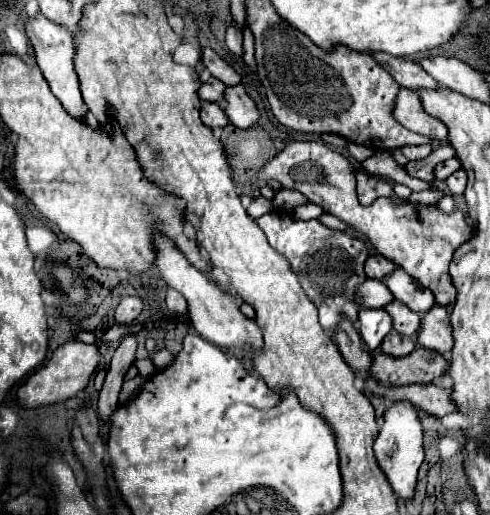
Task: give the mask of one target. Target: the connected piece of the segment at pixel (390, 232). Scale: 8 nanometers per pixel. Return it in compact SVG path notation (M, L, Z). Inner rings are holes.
M295 141L285 145L281 153L277 153L265 163L265 167L261 167L259 177L263 181L275 179L283 189L295 189L303 193L311 203L321 205L327 213L355 227L371 241L377 253L395 261L419 285L427 287L439 305L449 305L455 301L449 263L455 249L469 241L473 235L461 211L455 209L451 215L445 215L439 207L413 203L393 207L385 197L375 199L371 205L361 205L355 193L355 167L339 151L329 149L323 141Z

